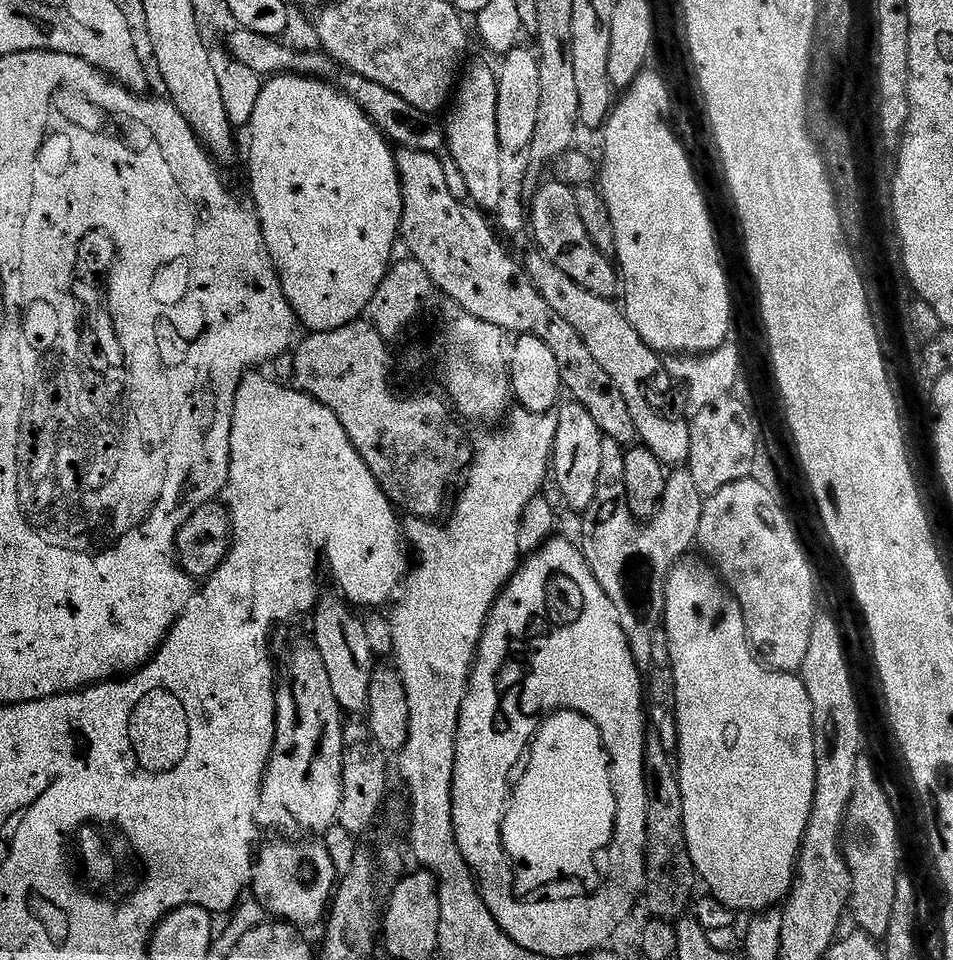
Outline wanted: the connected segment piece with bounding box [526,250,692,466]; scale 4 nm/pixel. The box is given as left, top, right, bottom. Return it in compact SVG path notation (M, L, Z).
M532 250L526 259L526 271L542 298L546 298L546 302L550 302L550 306L554 306L554 310L558 310L558 314L562 314L562 318L582 334L582 342L590 346L590 354L598 358L602 370L606 370L618 390L622 390L643 447L652 451L665 466L683 465L690 454L692 425L689 417L684 417L676 409L676 400L672 397L672 376L660 361L661 353L640 337L623 311L612 305L611 299L590 294L575 284L565 272L555 268L543 252Z

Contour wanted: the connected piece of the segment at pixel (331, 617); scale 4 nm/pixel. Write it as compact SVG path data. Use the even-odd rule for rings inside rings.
M339 595L326 596L317 603L314 619L318 622L318 642L322 649L322 660L326 662L326 672L330 674L330 686L334 690L334 698L345 713L367 713L370 684L378 667L378 658L370 650L370 641L366 638L363 619L351 612L353 609L349 601Z

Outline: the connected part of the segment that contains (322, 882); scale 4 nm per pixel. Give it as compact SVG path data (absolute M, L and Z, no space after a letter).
M272 844L262 852L254 864L251 891L256 891L257 898L281 921L301 929L321 923L338 883L335 858L320 844Z

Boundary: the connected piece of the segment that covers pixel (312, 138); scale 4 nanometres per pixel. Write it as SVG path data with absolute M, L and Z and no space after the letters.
M285 74L265 79L258 94L258 106L254 106L250 131L252 131L252 141L248 144L248 180L252 183L250 200L260 218L260 229L264 231L268 253L274 262L277 274L280 275L282 290L292 306L295 319L301 325L304 323L309 333L338 329L361 319L369 311L378 286L388 275L389 267L394 260L392 247L398 244L400 236L402 186L393 145L380 131L379 124L365 112L357 100L352 99L335 83L323 78L313 78L308 74Z

